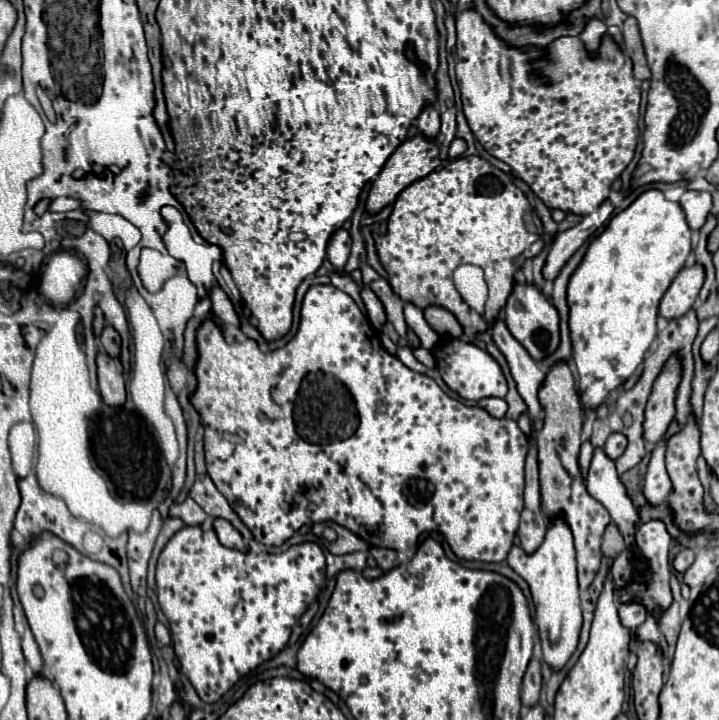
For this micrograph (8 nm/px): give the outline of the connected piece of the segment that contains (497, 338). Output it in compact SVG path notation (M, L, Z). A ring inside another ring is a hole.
M496 320L496 324L492 326L492 338L510 366L518 394L528 406L528 416L534 420L542 412L538 390L542 388L546 374L536 366L536 362L530 358L526 348L508 332L502 320Z

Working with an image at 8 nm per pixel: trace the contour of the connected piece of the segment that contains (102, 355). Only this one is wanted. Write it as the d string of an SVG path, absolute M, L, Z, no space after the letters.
M98 352L96 364L98 364L98 388L102 394L102 400L108 406L124 404L126 384L124 384L122 372L118 370L118 362L110 358L106 352Z

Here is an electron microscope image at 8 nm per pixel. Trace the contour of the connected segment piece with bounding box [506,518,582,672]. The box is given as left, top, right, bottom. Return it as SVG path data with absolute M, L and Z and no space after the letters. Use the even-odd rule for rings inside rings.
M562 518L550 520L546 538L536 552L526 554L520 546L513 545L506 556L506 562L530 586L532 602L536 608L536 626L542 640L544 662L558 672L574 654L582 630L582 612L580 612L578 580L576 580L576 556L574 556L574 542L570 528L562 522Z

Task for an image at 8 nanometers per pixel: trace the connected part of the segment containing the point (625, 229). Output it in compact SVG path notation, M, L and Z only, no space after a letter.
M656 188L642 192L626 210L612 216L604 232L594 238L584 260L568 284L570 306L570 340L572 358L580 374L580 396L584 410L596 410L612 390L616 390L642 362L646 350L656 338L658 304L676 274L682 270L692 244L692 230L678 202L670 202Z

